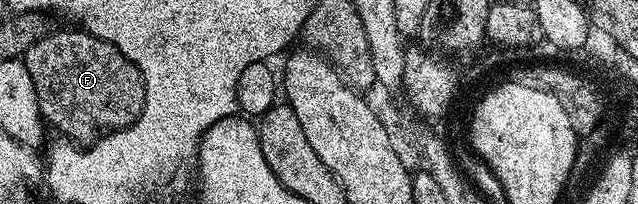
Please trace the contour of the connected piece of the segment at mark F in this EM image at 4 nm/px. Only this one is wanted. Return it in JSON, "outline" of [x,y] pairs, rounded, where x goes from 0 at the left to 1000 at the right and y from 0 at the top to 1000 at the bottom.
{"outline":[[[78,152],[61,206],[49,221],[36,289],[42,363],[49,363],[49,402],[55,402],[64,583],[78,632],[91,627],[97,672],[122,711],[138,716],[157,686],[168,647],[185,647],[212,603],[215,564],[224,539],[227,426],[218,343],[180,221],[149,186],[141,157],[114,152],[121,157]]]}

